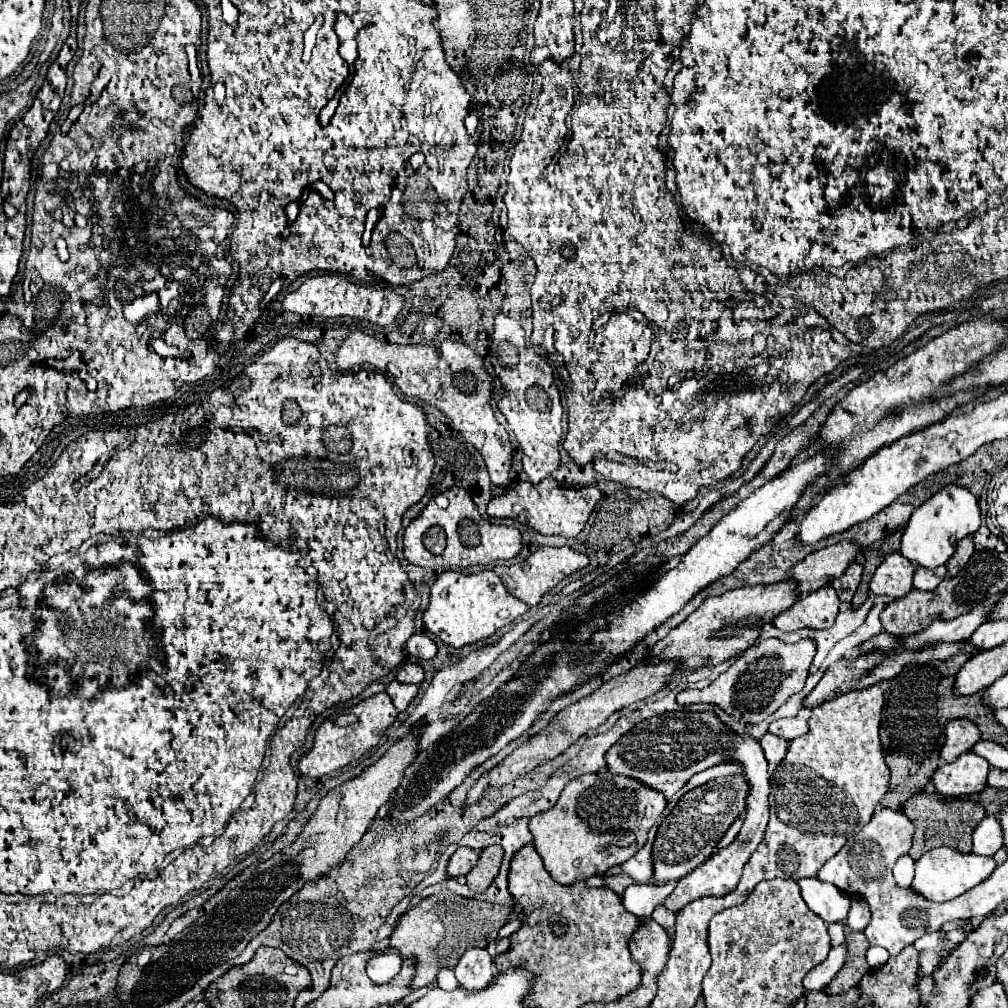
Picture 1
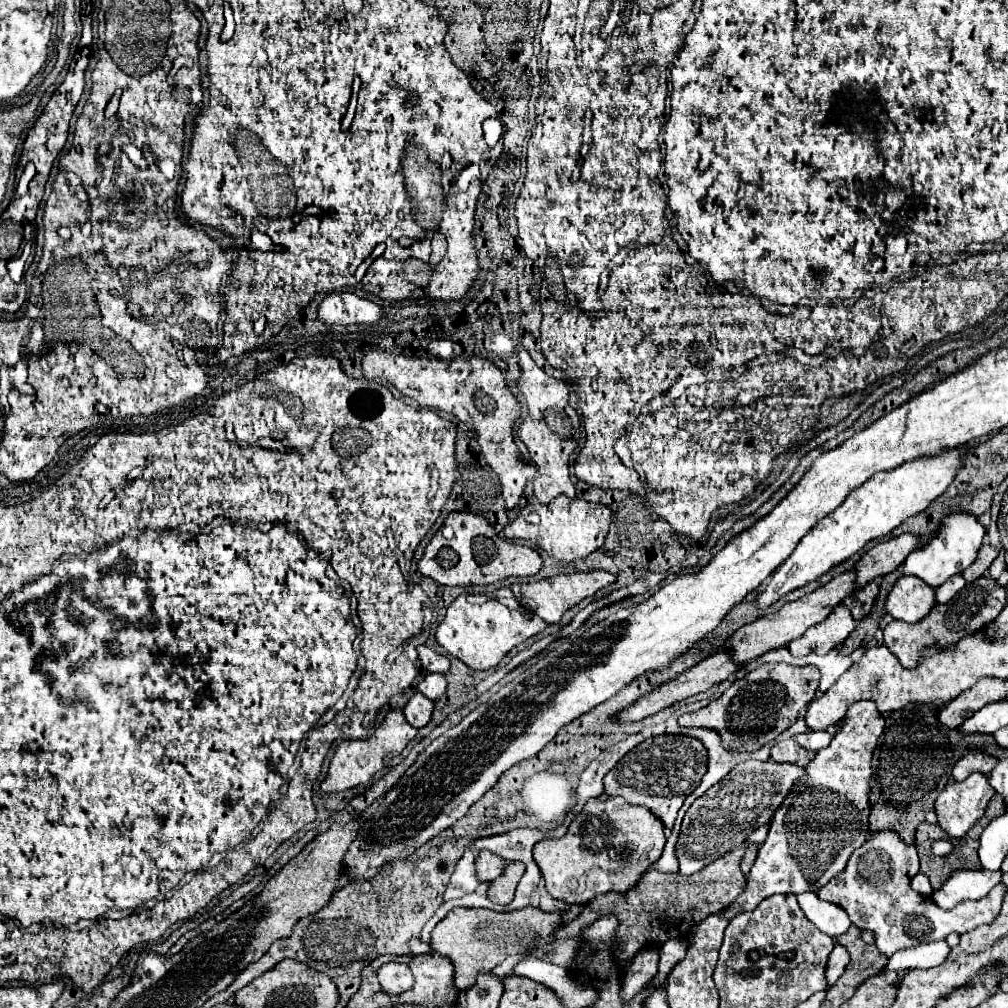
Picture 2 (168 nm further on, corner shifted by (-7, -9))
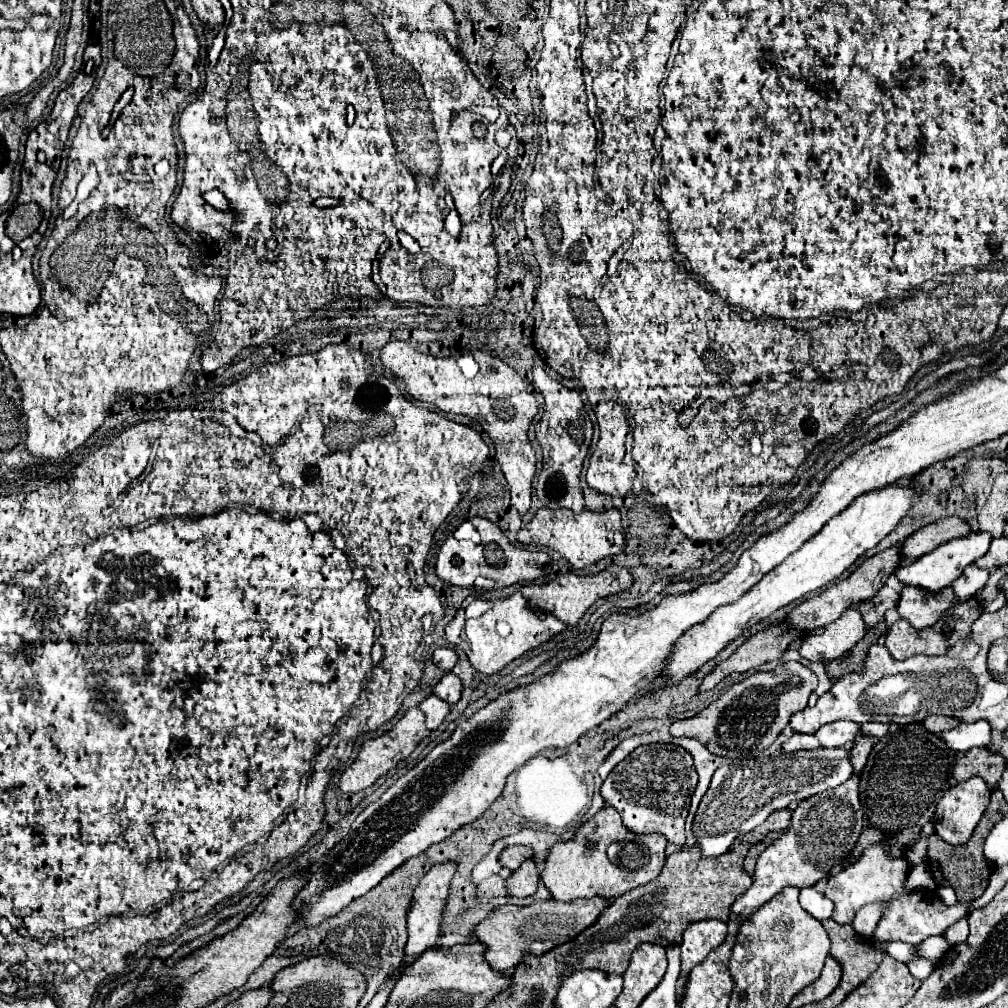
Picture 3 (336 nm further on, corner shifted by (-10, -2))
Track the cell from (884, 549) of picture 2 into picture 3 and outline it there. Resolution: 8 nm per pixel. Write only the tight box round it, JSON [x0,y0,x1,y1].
[900,518,972,562]

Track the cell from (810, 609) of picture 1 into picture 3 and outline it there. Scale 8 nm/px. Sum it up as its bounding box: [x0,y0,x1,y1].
[800,608,866,662]

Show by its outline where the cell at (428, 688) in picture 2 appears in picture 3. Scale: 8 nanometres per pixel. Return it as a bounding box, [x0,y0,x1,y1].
[434,672,462,704]

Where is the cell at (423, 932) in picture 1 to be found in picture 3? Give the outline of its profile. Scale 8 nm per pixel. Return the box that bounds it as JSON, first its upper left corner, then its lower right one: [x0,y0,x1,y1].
[474,896,608,974]

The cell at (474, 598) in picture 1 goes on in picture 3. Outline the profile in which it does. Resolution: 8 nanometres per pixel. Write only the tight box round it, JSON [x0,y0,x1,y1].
[446,592,566,674]

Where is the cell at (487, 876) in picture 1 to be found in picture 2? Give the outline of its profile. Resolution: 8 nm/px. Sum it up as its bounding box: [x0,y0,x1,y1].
[487,861,525,903]

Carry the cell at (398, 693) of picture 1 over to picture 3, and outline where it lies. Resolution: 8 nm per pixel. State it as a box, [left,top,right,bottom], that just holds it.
[418,694,450,730]

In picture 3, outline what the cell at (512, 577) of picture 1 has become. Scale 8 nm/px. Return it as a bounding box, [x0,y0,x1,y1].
[522,566,632,624]

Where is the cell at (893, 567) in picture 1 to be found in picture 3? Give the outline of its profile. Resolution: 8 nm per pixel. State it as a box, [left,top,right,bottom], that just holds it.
[898,588,954,628]

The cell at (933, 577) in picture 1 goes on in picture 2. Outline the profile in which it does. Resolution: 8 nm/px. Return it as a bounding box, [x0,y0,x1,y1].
[935,575,965,603]

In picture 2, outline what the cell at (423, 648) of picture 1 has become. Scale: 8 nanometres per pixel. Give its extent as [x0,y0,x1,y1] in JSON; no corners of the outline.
[417,645,449,673]

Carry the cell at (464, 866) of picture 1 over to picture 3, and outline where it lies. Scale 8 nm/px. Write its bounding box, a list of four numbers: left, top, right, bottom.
[500,846,532,870]

